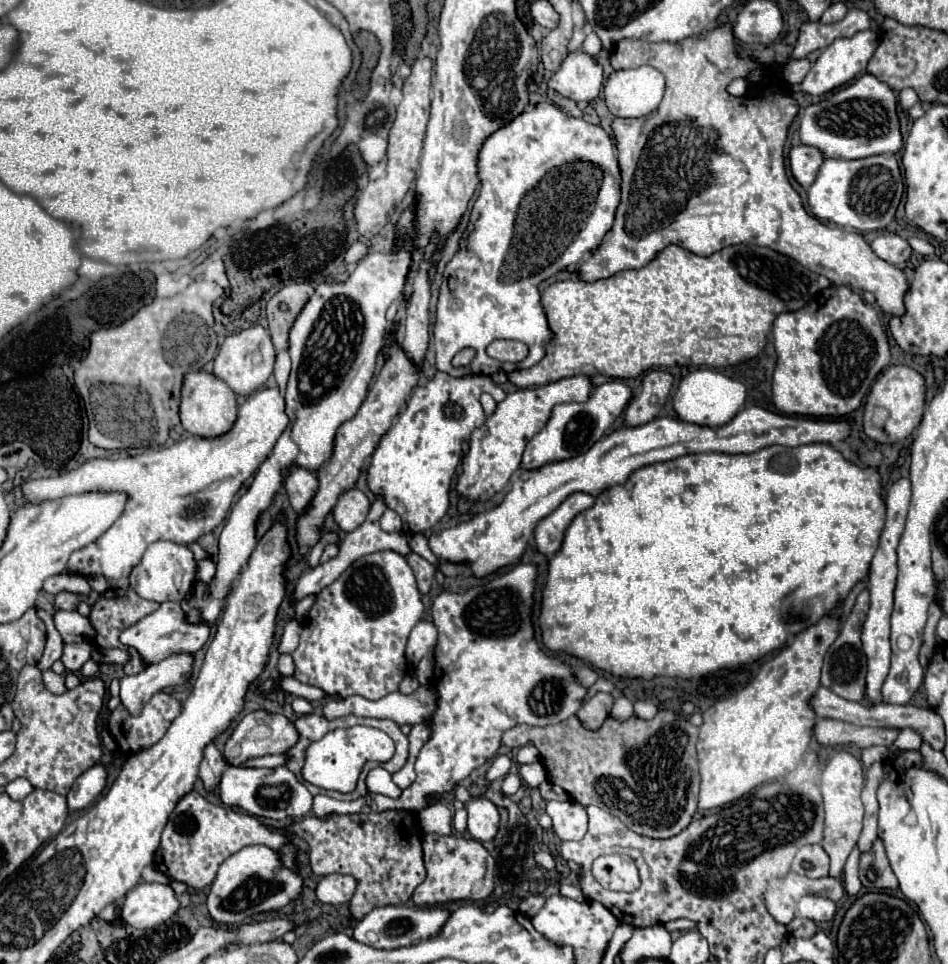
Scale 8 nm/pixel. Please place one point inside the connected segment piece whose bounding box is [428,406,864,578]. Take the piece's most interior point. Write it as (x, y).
(497, 538)

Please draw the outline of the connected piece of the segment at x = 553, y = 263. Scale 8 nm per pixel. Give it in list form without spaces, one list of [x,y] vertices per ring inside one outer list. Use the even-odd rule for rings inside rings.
[[[538,102],[536,106],[532,108],[526,108],[520,116],[516,116],[510,124],[498,128],[496,132],[492,132],[482,148],[480,148],[480,154],[478,154],[478,178],[480,178],[480,192],[478,192],[478,198],[472,206],[472,212],[478,212],[478,218],[472,220],[472,230],[466,238],[462,238],[462,246],[460,250],[454,254],[454,258],[446,264],[444,268],[444,274],[442,274],[442,284],[440,284],[440,296],[438,296],[438,304],[436,304],[436,322],[434,322],[434,348],[436,348],[436,368],[440,372],[446,372],[454,378],[462,378],[462,376],[476,376],[476,374],[484,374],[484,376],[492,376],[496,372],[514,372],[514,370],[522,370],[522,368],[532,368],[534,364],[538,364],[544,354],[546,354],[546,344],[554,338],[550,326],[548,326],[548,320],[546,320],[546,314],[544,314],[544,308],[540,304],[540,292],[538,292],[538,284],[550,276],[554,276],[556,272],[560,272],[562,268],[568,268],[568,266],[576,266],[584,254],[596,250],[602,242],[602,238],[606,236],[606,232],[612,228],[612,220],[614,220],[614,212],[616,212],[616,206],[620,202],[620,170],[618,170],[618,160],[616,160],[616,150],[614,150],[614,140],[612,136],[602,130],[600,126],[594,126],[594,124],[588,124],[586,120],[582,118],[574,118],[574,116],[568,116],[564,114],[560,108],[556,108],[554,104],[550,102]],[[534,190],[534,208],[526,208],[526,196]],[[520,216],[530,216],[530,234],[524,230],[524,226],[520,226]],[[492,340],[520,340],[528,346],[528,356],[522,360],[522,362],[498,362],[498,360],[492,360],[488,354],[486,354],[486,346],[492,342]],[[462,348],[476,348],[476,358],[470,366],[466,368],[452,368],[452,358],[458,350]]]

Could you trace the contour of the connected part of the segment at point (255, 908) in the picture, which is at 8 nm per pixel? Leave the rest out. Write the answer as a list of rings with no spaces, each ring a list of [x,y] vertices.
[[[256,844],[242,848],[240,852],[232,854],[220,864],[218,874],[210,884],[206,906],[214,922],[232,926],[232,924],[242,924],[246,918],[254,914],[282,908],[292,898],[298,898],[300,892],[302,892],[300,874],[282,868],[278,862],[278,854],[272,848]]]

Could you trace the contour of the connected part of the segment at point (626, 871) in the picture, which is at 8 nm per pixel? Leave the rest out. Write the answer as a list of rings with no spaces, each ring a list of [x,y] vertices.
[[[622,854],[600,856],[592,866],[594,878],[608,890],[636,890],[640,886],[640,876],[634,860]]]

